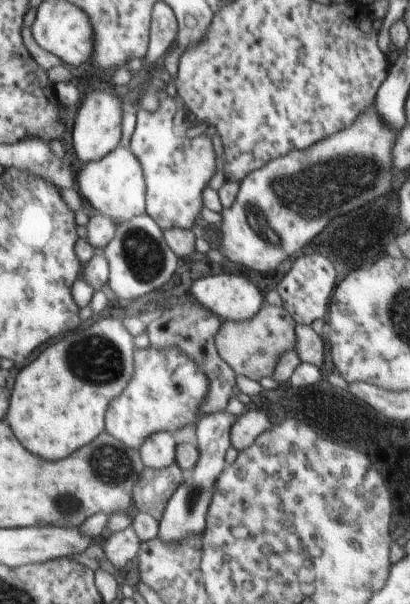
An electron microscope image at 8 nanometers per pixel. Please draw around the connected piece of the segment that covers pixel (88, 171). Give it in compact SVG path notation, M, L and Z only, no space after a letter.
M119 145L101 160L79 164L79 173L75 176L76 183L79 184L78 192L96 211L110 216L116 222L131 220L145 213L143 169L129 147L123 148Z

